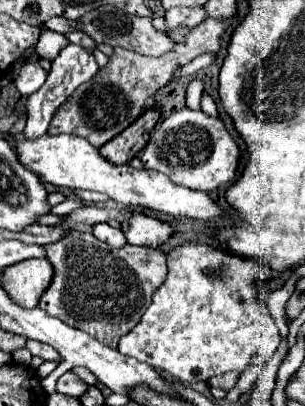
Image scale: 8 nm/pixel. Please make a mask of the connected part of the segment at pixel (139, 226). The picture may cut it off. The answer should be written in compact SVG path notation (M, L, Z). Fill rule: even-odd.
M132 211L128 219L128 229L126 229L126 221L120 223L120 229L130 245L148 245L148 247L164 245L168 235L174 233L174 229L168 223L156 217L148 217L140 211Z

